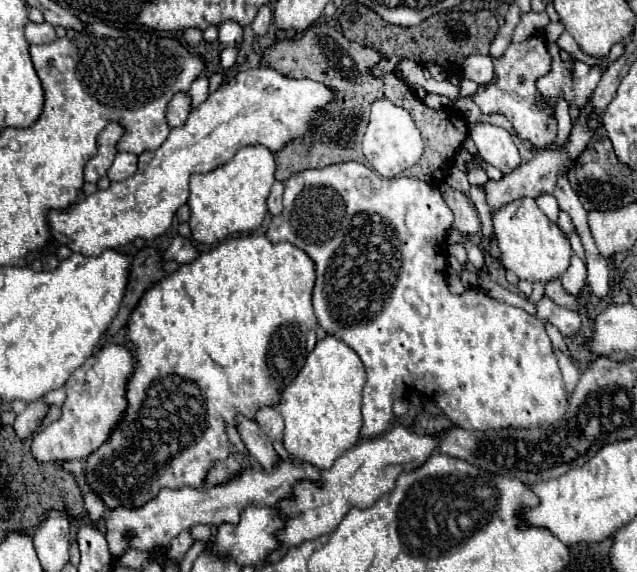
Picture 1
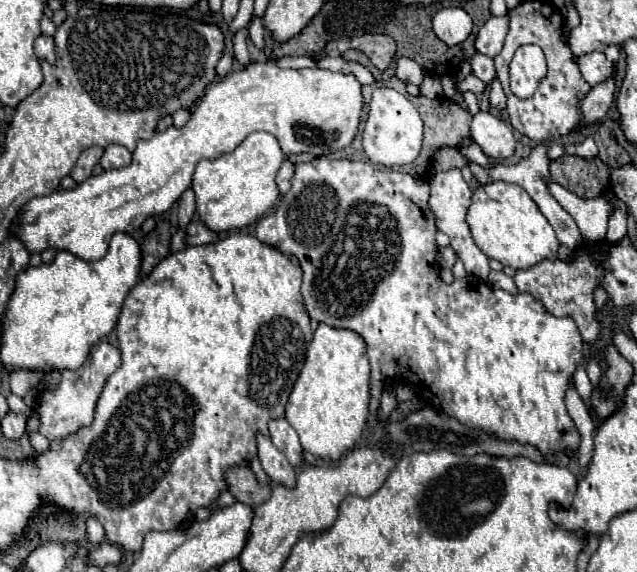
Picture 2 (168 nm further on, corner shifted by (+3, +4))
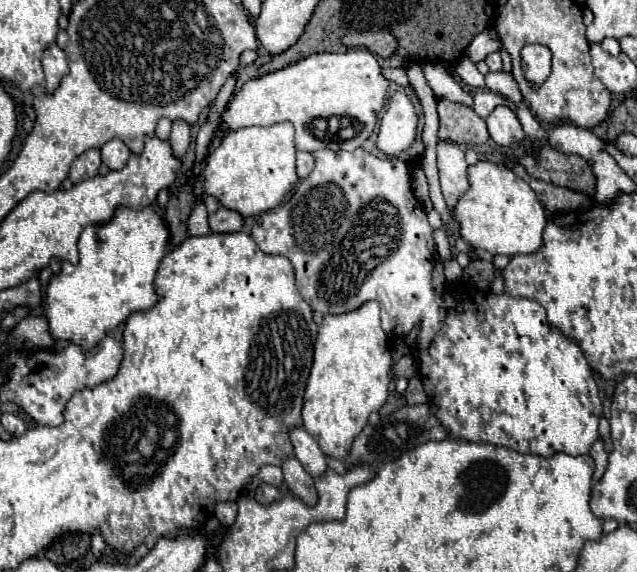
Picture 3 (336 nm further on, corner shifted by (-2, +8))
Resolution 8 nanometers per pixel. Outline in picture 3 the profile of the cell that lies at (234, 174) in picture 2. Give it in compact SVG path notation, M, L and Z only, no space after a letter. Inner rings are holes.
M272 124L266 128L242 128L222 138L220 146L210 152L204 164L204 194L214 196L220 206L240 216L256 216L276 208L296 184L292 124Z

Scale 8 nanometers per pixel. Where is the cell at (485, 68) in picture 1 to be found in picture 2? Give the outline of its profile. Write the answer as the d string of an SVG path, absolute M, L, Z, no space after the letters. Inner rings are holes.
M475 54L471 60L469 60L471 68L473 68L473 74L477 78L481 78L483 82L491 84L493 78L495 78L495 66L493 66L493 60L489 56L483 56L483 54Z

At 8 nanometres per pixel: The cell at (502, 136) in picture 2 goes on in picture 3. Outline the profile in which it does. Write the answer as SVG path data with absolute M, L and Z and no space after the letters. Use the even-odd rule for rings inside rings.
M506 106L494 108L494 112L486 118L486 126L488 126L490 138L498 146L514 146L524 138L524 130L516 114Z

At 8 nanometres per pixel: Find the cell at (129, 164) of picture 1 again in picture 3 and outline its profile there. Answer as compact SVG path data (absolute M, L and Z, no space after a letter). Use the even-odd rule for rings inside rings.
M118 138L106 142L106 144L100 148L100 152L102 152L102 162L104 162L110 170L122 170L122 168L128 164L130 156L132 156L130 148L128 148L122 140L118 140Z

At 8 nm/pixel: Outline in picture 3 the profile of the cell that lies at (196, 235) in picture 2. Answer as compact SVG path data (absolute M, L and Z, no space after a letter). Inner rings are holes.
M218 208L210 218L210 230L212 232L238 232L244 224L242 216L238 212L232 212L228 208Z

